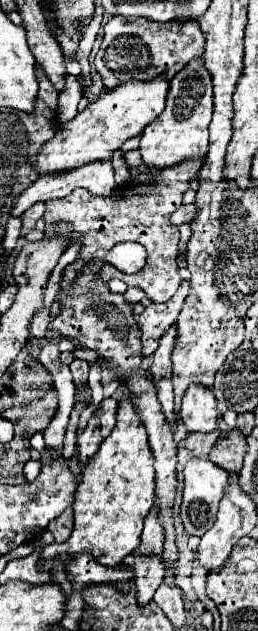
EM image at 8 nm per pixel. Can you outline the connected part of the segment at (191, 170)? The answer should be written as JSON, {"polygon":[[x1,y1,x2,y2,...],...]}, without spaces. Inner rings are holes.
{"polygon":[[204,157,184,159,178,165,158,169,152,183,128,181,122,187,116,187,114,193,110,193,106,197,88,193,86,189,78,187,68,197,50,199,50,201,46,201,46,213,42,217,46,221,44,235,48,239,52,239,52,237,56,237,60,223,70,225,70,237,66,239,66,245,80,243,82,247,80,247,78,257,86,263,96,263,96,259,98,259,100,261,98,275,104,283,108,283,112,277,118,277,128,287,142,289,152,303,166,303,180,285,178,263,176,263,180,233,170,223,170,215,182,205,182,195,188,191,190,181,198,175,202,165,204,165],[136,219,148,219,148,221,136,231],[122,241,136,241,136,243,144,245,148,251,146,265,134,275,126,275,106,261,106,253,116,243,122,243]]}

